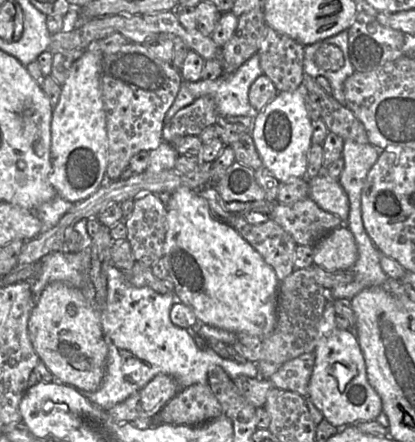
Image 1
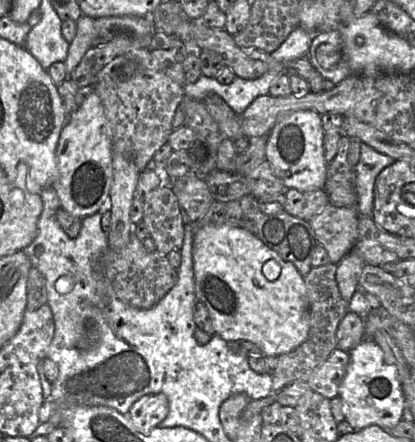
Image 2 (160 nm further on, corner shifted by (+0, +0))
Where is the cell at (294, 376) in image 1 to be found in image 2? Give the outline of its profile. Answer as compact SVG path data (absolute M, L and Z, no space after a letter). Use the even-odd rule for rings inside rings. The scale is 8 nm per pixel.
M335 349L325 362L313 370L306 382L314 392L324 397L337 397L349 361L349 352Z

